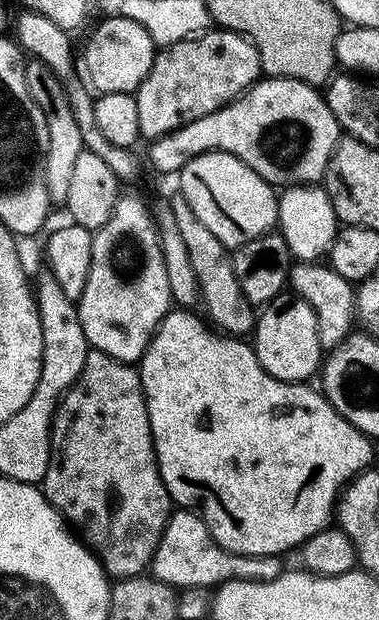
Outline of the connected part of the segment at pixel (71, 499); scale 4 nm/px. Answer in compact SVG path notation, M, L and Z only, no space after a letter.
M96 350L89 351L79 378L67 389L53 416L51 458L43 491L78 533L85 532L84 543L97 557L106 576L140 576L152 565L153 555L175 505L157 465L141 374L133 364L125 364Z

